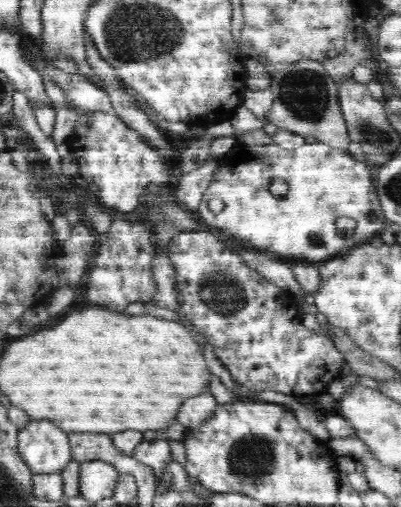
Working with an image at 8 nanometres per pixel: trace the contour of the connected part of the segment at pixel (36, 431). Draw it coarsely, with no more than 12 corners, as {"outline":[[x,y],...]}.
{"outline":[[48,420],[18,434],[19,456],[33,474],[62,472],[69,434]]}

